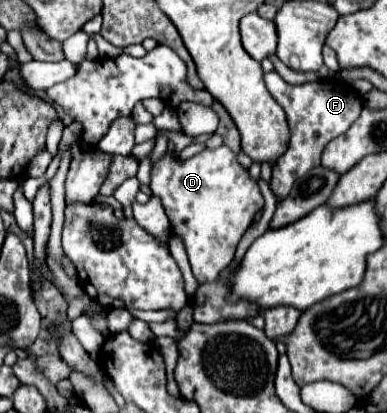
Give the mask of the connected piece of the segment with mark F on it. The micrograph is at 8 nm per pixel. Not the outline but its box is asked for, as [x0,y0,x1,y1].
[265,71,363,197]

